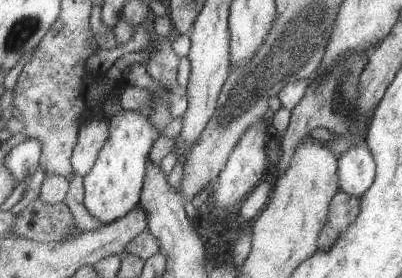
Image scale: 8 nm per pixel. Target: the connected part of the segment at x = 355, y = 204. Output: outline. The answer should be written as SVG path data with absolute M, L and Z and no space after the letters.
M341 190L335 195L331 203L330 222L327 223L322 234L319 235L318 245L321 250L331 249L341 235L353 225L354 220L360 214L361 199Z

